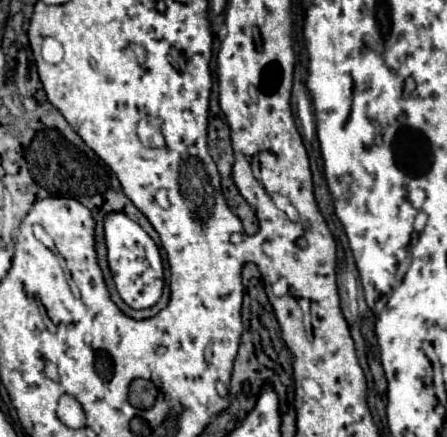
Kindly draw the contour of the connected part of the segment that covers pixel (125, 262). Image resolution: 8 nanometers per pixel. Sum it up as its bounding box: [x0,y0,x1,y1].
[103,212,163,310]

